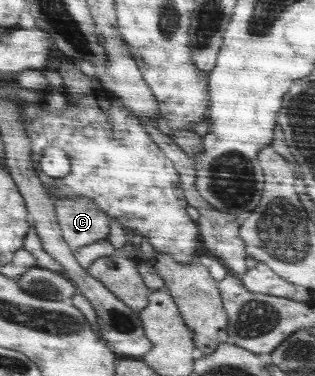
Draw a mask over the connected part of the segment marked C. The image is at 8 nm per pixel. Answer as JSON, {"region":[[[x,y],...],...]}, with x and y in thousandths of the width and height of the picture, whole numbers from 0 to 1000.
{"region":[[[216,524],[175,537],[175,569],[200,638],[232,670],[349,622],[346,582],[283,527]]]}

